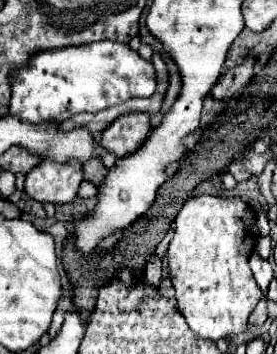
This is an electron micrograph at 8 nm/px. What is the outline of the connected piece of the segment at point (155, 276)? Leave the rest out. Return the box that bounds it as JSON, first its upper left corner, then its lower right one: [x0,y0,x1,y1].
[143,253,161,287]

